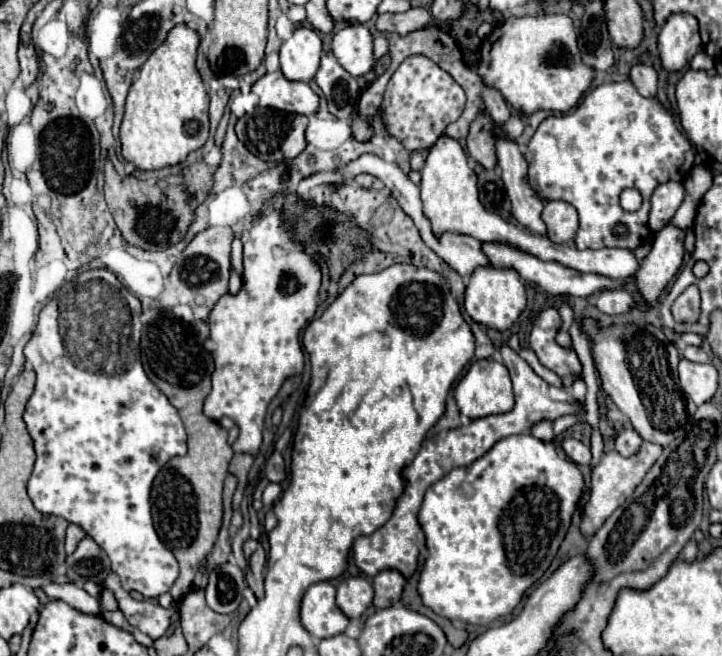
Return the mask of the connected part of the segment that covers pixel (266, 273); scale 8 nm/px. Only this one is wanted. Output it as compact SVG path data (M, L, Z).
M273 210L261 218L243 238L243 288L237 296L225 294L219 298L211 310L211 340L215 342L215 372L213 390L205 400L207 418L219 422L223 416L231 418L239 426L239 436L233 442L235 452L247 452L255 456L261 446L261 430L267 412L267 404L279 392L281 384L289 376L297 376L303 370L303 350L301 350L301 328L305 328L315 316L315 296L321 288L321 266L305 248L293 240L293 230L287 228L281 210Z

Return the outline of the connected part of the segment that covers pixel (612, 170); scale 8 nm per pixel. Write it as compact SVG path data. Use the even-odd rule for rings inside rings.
M631 80L603 84L591 90L583 102L579 102L571 112L563 116L545 118L533 138L527 144L525 160L529 164L531 188L541 200L563 200L575 206L579 214L579 232L575 246L579 250L587 248L639 248L651 234L647 226L649 198L653 190L669 180L683 182L693 168L693 152L689 140L679 132L671 112L667 112L657 100L643 98ZM625 188L635 188L643 196L643 206L637 212L625 212L619 206L619 194ZM623 224L627 228L625 236L615 234L615 226Z

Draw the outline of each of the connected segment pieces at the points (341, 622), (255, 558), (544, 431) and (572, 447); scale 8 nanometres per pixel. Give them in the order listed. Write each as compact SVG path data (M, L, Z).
M317 582L305 592L301 622L305 630L319 640L345 632L349 618L335 604L335 588L329 582Z
M247 542L247 556L249 556L249 566L245 570L247 574L247 584L255 592L257 598L263 598L263 570L265 570L265 550L261 548L259 542Z
M543 420L543 422L535 424L535 426L533 426L533 430L531 430L531 434L533 434L535 438L543 440L543 442L551 442L551 440L555 438L555 434L553 434L553 430L551 430L551 422L549 422L549 420Z
M563 438L561 446L565 450L565 454L575 462L575 464L589 464L591 462L591 450L589 446L585 446L583 442L575 440L575 438Z

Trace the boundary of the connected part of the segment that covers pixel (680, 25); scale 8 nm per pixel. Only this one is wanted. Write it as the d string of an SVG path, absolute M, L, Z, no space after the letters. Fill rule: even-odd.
M689 14L671 16L667 24L661 28L657 48L663 70L667 72L683 70L689 64L689 60L701 50L697 20Z

